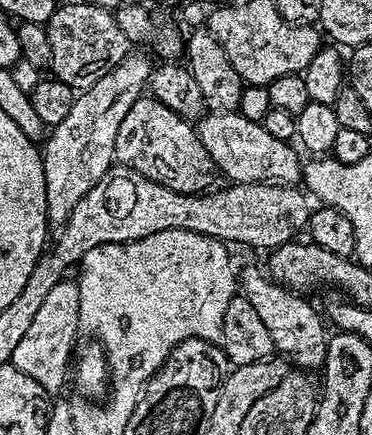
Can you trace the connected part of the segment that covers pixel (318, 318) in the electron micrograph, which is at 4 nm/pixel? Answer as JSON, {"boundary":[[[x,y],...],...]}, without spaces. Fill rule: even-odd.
{"boundary":[[[263,267],[248,268],[244,273],[241,271],[238,288],[246,302],[250,302],[250,306],[254,306],[254,311],[262,317],[266,330],[270,330],[272,347],[279,355],[287,358],[300,370],[313,370],[312,368],[323,366],[324,359],[328,356],[328,332],[324,329],[326,320],[321,309],[319,312],[307,300],[307,295],[279,284]]]}

